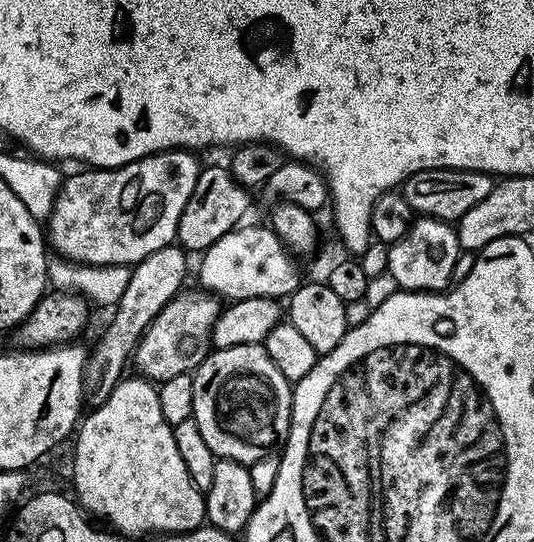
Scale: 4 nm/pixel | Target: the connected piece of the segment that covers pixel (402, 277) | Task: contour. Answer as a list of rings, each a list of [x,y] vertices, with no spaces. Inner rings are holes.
[[[419,216],[414,219],[409,232],[401,240],[390,243],[387,270],[403,292],[443,292],[452,285],[455,265],[459,262],[459,235],[456,227],[440,218]]]

